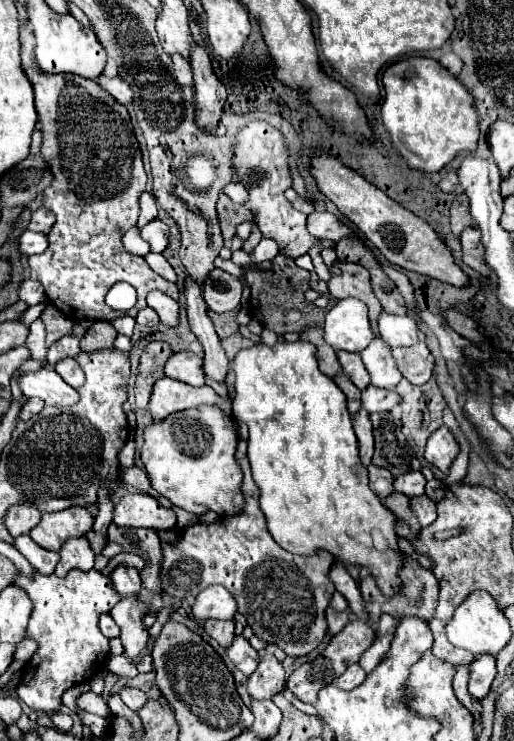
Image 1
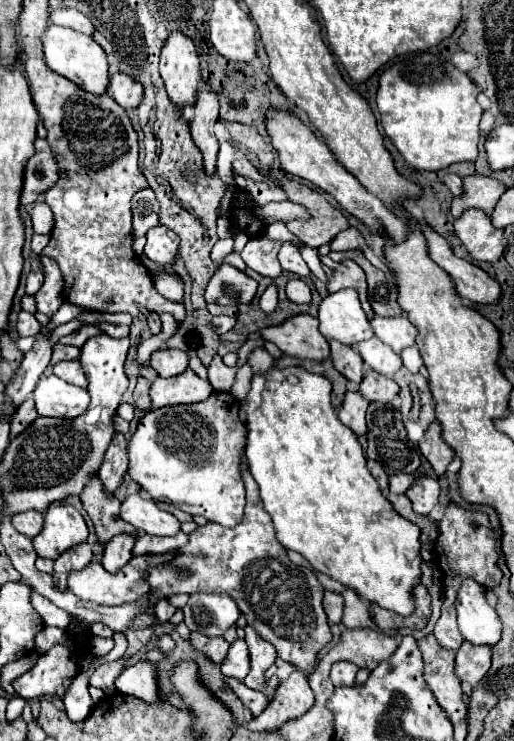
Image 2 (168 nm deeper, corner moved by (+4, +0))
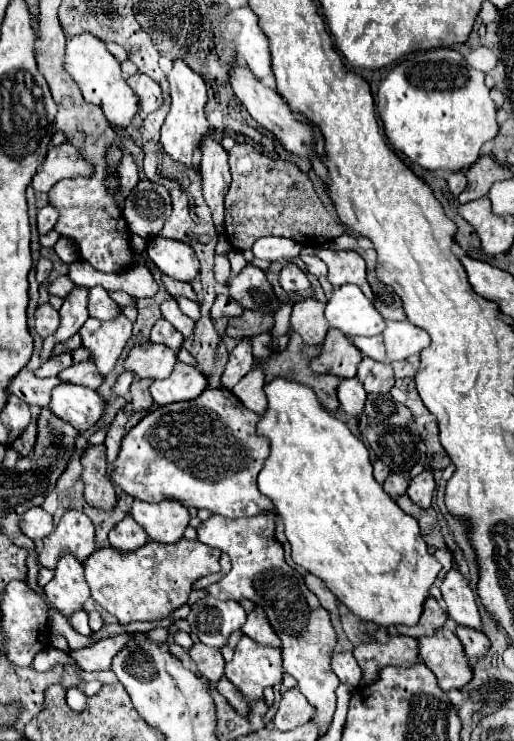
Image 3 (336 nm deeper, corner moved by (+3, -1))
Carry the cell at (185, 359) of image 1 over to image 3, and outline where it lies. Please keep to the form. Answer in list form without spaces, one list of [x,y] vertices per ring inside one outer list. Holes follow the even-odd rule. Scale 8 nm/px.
[[[155,343],[135,345],[125,361],[125,369],[133,371],[139,379],[167,379],[177,363],[177,353],[169,347]]]

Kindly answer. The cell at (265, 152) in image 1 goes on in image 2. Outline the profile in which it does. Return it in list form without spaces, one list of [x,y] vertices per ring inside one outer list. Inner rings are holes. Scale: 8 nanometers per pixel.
[[[286,242],[286,244],[284,244],[284,248],[280,250],[278,258],[280,258],[282,268],[286,268],[286,270],[290,270],[290,272],[298,274],[298,276],[310,276],[310,274],[312,274],[312,272],[310,272],[310,268],[308,268],[308,264],[306,264],[306,262],[304,262],[304,258],[300,256],[298,248],[296,248],[296,246],[292,246],[290,242]]]

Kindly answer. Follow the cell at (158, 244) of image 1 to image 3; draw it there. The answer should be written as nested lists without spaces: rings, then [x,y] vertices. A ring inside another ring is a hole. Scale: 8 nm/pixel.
[[[159,235],[147,247],[147,255],[165,275],[179,281],[191,281],[199,271],[199,261],[195,257],[193,247],[183,241]]]

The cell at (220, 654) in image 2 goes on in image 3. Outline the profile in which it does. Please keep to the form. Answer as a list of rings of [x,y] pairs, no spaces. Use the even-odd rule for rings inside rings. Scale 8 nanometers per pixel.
[[[195,643],[189,653],[191,653],[191,659],[197,665],[197,671],[203,677],[207,677],[211,683],[217,683],[223,677],[223,665],[225,665],[225,661],[223,661],[221,649],[207,647],[203,643]]]

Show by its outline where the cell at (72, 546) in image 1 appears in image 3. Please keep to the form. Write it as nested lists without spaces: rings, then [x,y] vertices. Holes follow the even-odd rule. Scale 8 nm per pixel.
[[[75,555],[61,557],[55,569],[55,577],[45,585],[45,595],[47,603],[65,617],[87,603],[89,587],[83,575],[83,563],[79,563]]]

